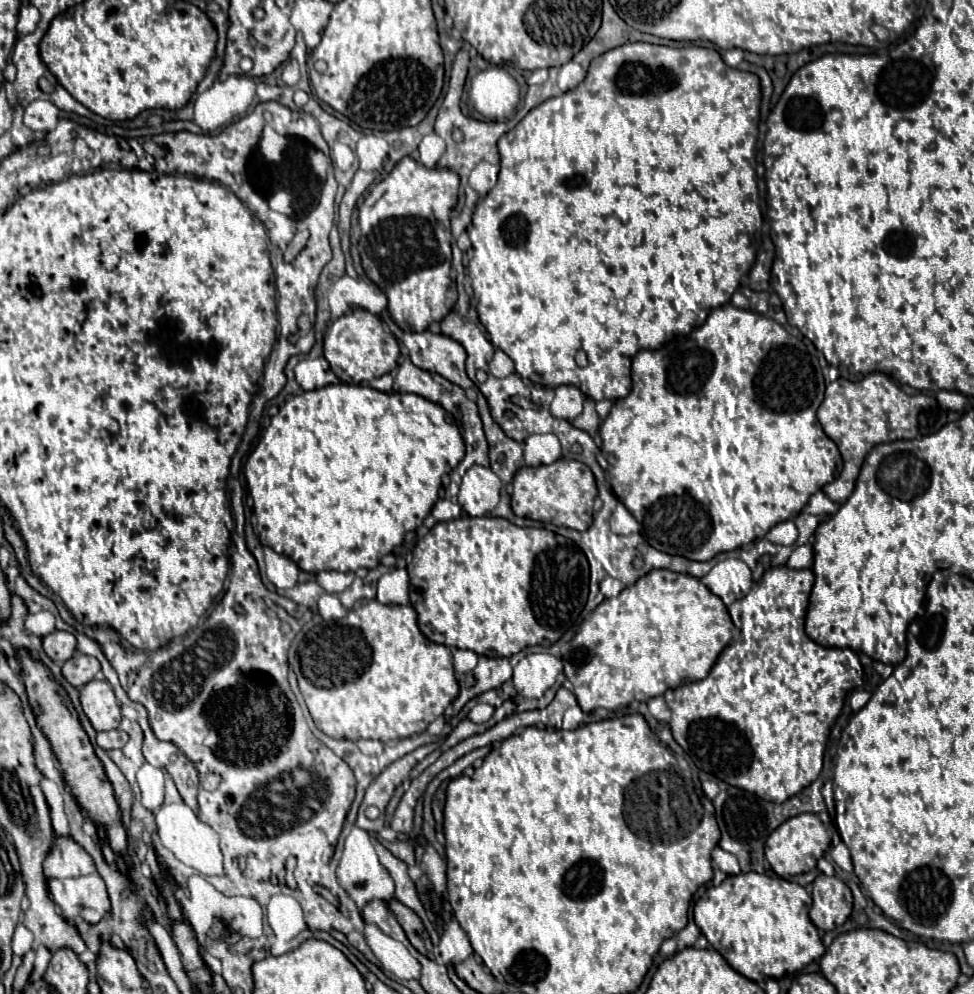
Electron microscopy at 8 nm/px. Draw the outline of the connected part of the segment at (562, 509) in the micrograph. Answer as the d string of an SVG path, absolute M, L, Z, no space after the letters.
M563 457L551 465L521 467L513 479L511 507L517 517L529 517L541 523L553 523L585 531L593 521L593 499L597 485L591 469L575 459Z

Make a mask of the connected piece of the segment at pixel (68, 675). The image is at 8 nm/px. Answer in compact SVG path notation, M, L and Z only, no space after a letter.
M75 653L65 665L63 665L63 675L65 679L81 689L83 685L87 685L97 673L99 673L101 665L95 657L89 657L89 655L83 655L83 653Z

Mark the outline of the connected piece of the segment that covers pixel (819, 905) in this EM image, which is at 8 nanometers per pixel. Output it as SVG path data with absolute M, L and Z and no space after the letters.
M819 875L813 881L813 905L809 911L811 921L823 929L831 931L847 921L853 909L853 893L847 887L847 897L845 897L845 883L837 877L827 877Z

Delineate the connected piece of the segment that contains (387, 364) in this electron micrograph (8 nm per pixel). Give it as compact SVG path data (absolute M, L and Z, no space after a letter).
M355 309L349 315L333 321L325 333L325 359L331 365L331 371L349 385L365 385L375 377L391 373L397 369L399 343L397 339L383 329L383 323L365 309Z

